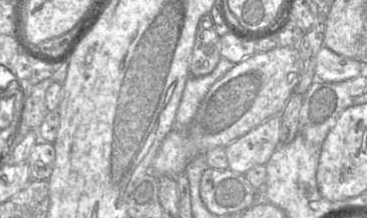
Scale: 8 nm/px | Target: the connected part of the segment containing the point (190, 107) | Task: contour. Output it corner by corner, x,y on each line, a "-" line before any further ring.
221,57
216,68
210,74
188,78
176,112
175,127
187,126
192,121
201,101
210,88
234,66
233,62

